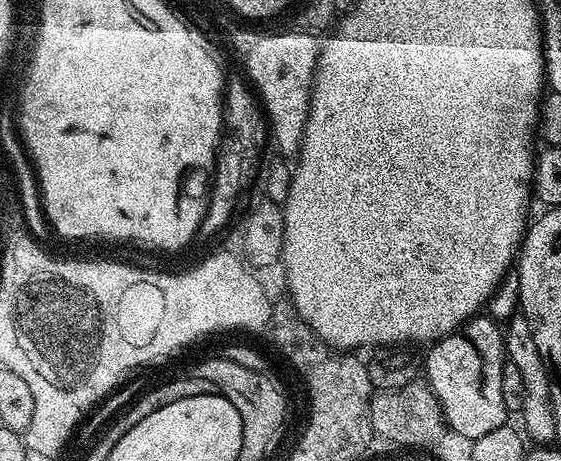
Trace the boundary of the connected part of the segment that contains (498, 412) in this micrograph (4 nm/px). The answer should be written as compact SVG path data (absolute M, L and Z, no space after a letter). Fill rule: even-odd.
M488 316L470 318L458 333L440 338L428 350L429 359L424 359L423 374L438 398L450 431L474 439L506 425L503 368L507 359L503 330L498 323Z

